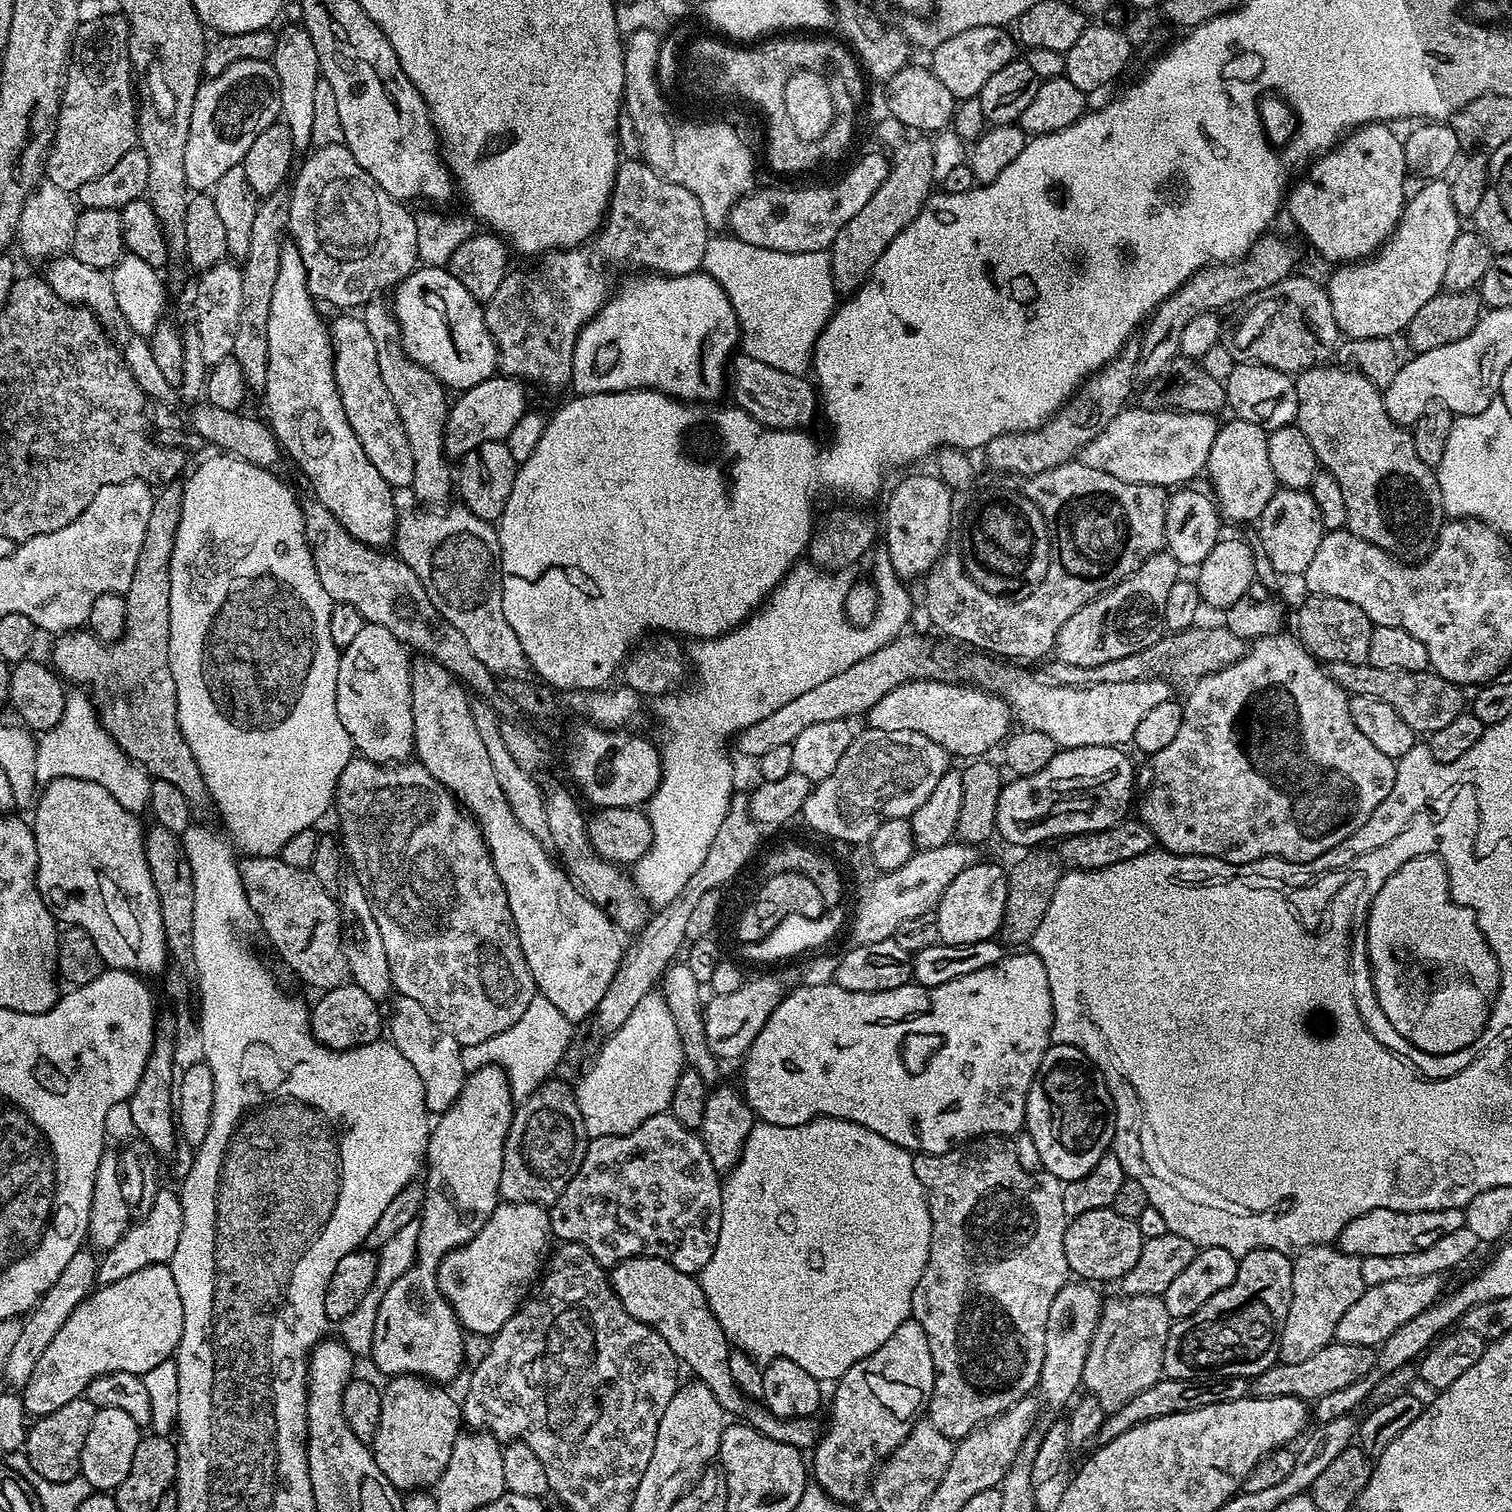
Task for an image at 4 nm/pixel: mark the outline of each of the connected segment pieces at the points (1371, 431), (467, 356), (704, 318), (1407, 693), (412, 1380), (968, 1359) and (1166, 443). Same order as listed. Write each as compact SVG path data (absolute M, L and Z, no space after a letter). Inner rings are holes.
M1332 362L1308 368L1295 377L1295 382L1298 394L1296 424L1302 434L1310 438L1319 467L1334 474L1334 478L1338 478L1338 486L1342 486L1348 515L1347 531L1412 562L1427 556L1436 544L1440 525L1446 520L1442 490L1434 469L1418 458L1411 431L1396 425L1390 414L1386 414L1381 389L1353 368L1337 366Z
M417 267L396 284L394 293L396 297L390 300L390 307L400 327L406 354L414 362L418 362L418 366L430 370L430 374L434 374L434 378L438 378L438 382L444 385L445 389L456 388L455 391L461 393L478 386L478 382L486 382L490 377L497 375L500 352L490 330L487 329L485 305L476 300L474 294L466 290L466 286L462 286L462 282L458 282L458 278L454 278L454 274L450 274L447 267Z
M701 270L699 272L691 272L690 274L682 274L681 276L662 276L659 274L640 274L637 280L632 280L620 293L613 295L609 300L605 302L602 306L602 310L597 314L592 321L589 322L585 328L580 331L578 338L576 339L576 345L574 346L574 354L572 355L572 382L571 387L575 389L577 393L581 396L589 396L590 394L606 394L607 392L629 392L635 388L654 388L657 392L665 392L667 396L675 396L677 400L682 400L685 402L716 402L721 398L720 395L725 395L726 392L726 369L729 367L730 361L737 351L738 345L741 343L740 338L740 323L738 318L734 314L734 306L730 302L730 298L726 294L726 290L722 290L722 286L713 276L708 275L707 272Z
M1334 662L1327 665L1327 674L1342 686L1349 697L1365 696L1378 698L1378 702L1386 702L1417 734L1431 734L1442 730L1449 722L1454 722L1460 713L1465 711L1466 696L1457 685L1450 683L1434 671L1411 672L1410 670L1382 670L1373 664L1358 662Z
M393 1376L387 1381L388 1385L383 1385L380 1397L382 1398L382 1415L378 1418L378 1430L370 1442L370 1460L377 1473L384 1476L396 1488L401 1488L401 1493L407 1494L417 1490L428 1490L440 1481L442 1470L446 1470L446 1464L450 1462L450 1454L454 1454L454 1442L462 1435L462 1404L447 1391L447 1387L441 1386L433 1381L425 1380L422 1376Z
M993 1134L973 1138L942 1154L921 1152L913 1155L914 1174L918 1174L918 1182L922 1182L928 1194L928 1209L932 1219L932 1241L930 1254L926 1262L926 1270L922 1278L918 1278L918 1286L914 1286L911 1319L917 1320L926 1330L926 1342L930 1342L930 1358L934 1358L934 1390L926 1405L927 1423L933 1424L946 1438L959 1442L969 1436L974 1429L988 1423L995 1416L1001 1416L1007 1408L1014 1406L1022 1399L1031 1397L1037 1391L1042 1374L1043 1359L1046 1358L1046 1326L1050 1318L1050 1306L1054 1306L1054 1294L1069 1283L1070 1273L1066 1262L1064 1235L1068 1229L1069 1217L1062 1210L1062 1194L1064 1184L1054 1174L1046 1171L1027 1172L1018 1163L1018 1154L1011 1143L1008 1144L1003 1135Z
M1128 406L1108 423L1098 438L1084 447L1078 460L1086 466L1094 466L1094 470L1114 474L1114 478L1122 478L1122 482L1156 484L1172 490L1187 485L1207 469L1217 427L1218 420L1213 414Z

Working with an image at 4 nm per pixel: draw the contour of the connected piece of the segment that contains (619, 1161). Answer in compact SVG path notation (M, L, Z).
M661 1114L646 1118L646 1122L642 1122L642 1126L638 1126L632 1132L627 1132L625 1136L597 1136L589 1139L588 1149L582 1158L582 1166L578 1166L578 1174L574 1174L574 1178L570 1178L566 1190L562 1190L562 1194L551 1204L548 1212L548 1226L551 1235L555 1239L557 1236L557 1241L566 1244L580 1244L586 1250L590 1250L593 1258L599 1264L603 1264L605 1269L615 1268L626 1258L653 1256L670 1262L670 1266L678 1266L678 1270L682 1270L686 1274L696 1276L704 1269L706 1262L710 1262L716 1249L718 1234L722 1226L723 1201L722 1176L721 1173L714 1170L714 1162L710 1162L710 1154L706 1154L704 1139L693 1129L682 1126L682 1122L678 1122L678 1118L674 1118L671 1114Z

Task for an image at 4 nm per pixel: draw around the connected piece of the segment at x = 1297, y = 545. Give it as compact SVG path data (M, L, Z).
M1277 487L1274 498L1270 498L1270 502L1266 502L1266 510L1262 510L1258 527L1258 542L1262 550L1266 550L1266 558L1270 558L1270 566L1274 566L1281 577L1296 578L1303 577L1326 531L1311 491L1302 488Z

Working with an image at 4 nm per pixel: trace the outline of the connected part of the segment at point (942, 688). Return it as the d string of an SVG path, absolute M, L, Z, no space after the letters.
M940 679L907 680L899 684L886 694L886 698L878 698L878 702L874 702L866 714L867 727L926 734L930 742L938 742L938 746L942 746L942 750L946 750L952 758L980 758L988 754L995 744L996 747L1003 745L1014 728L1014 717L1008 703L983 687L968 682L951 684Z

